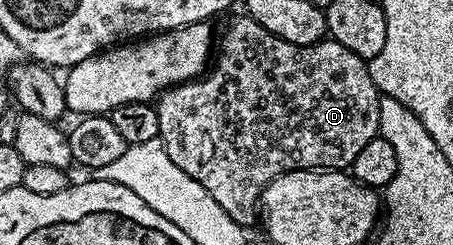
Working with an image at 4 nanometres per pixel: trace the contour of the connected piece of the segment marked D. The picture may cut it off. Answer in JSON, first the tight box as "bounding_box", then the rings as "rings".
{"bounding_box":[154,16,381,228],"rings":[[[250,16],[242,17],[233,19],[224,28],[223,35],[220,38],[218,35],[217,49],[206,73],[202,77],[183,82],[180,86],[171,86],[168,90],[164,90],[154,103],[154,108],[157,120],[161,120],[158,137],[163,141],[165,152],[169,152],[169,160],[173,160],[173,164],[177,164],[177,168],[181,168],[185,176],[193,176],[193,180],[197,180],[201,188],[205,188],[205,192],[209,192],[209,196],[213,196],[213,200],[217,200],[217,204],[221,204],[221,208],[229,212],[229,216],[238,226],[250,228],[254,222],[256,225],[257,215],[261,210],[263,190],[277,176],[294,170],[346,171],[351,167],[353,160],[357,160],[358,154],[361,153],[361,148],[365,148],[365,144],[369,144],[369,140],[373,140],[379,133],[381,95],[373,84],[373,76],[369,76],[367,62],[361,56],[357,56],[357,52],[349,52],[345,44],[324,40],[312,46],[294,46],[289,44],[289,40],[281,40],[281,36],[273,36],[273,32],[261,28],[261,24],[257,24],[257,20],[253,20]]]}

